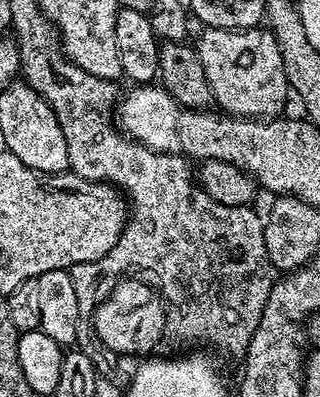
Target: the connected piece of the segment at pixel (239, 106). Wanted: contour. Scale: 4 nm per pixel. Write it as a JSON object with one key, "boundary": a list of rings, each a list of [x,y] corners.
{"boundary":[[[212,27],[203,32],[196,50],[210,82],[214,103],[231,117],[261,120],[277,116],[286,103],[288,86],[281,51],[273,33],[269,29],[225,27]]]}

